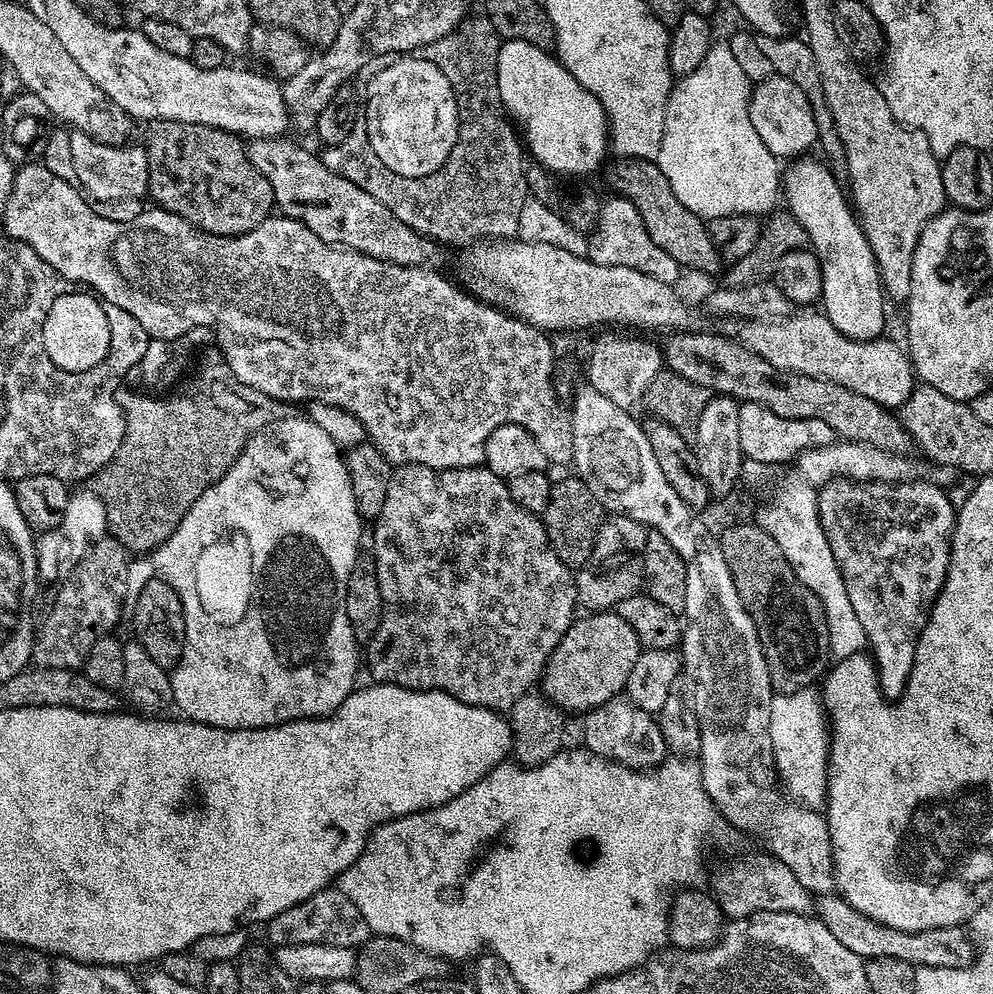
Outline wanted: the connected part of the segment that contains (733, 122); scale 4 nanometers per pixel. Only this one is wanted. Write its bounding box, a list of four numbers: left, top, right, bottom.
[658,42,781,221]

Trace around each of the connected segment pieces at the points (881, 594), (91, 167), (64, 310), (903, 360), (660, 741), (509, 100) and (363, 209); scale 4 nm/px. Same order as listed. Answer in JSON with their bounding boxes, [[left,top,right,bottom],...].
[[816,480,957,702],[70,132,148,200],[43,290,111,373],[735,310,918,410],[582,695,669,770],[496,40,610,177],[246,136,445,269]]

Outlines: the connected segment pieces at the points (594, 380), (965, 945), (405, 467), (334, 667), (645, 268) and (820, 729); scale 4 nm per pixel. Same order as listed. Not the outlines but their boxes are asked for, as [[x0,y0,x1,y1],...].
[[586,340,664,410],[814,894,976,968],[366,464,578,713],[151,418,362,728],[588,195,682,285],[768,687,830,809]]

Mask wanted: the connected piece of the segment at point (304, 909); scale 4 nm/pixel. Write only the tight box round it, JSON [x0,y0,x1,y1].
[267,886,370,949]

